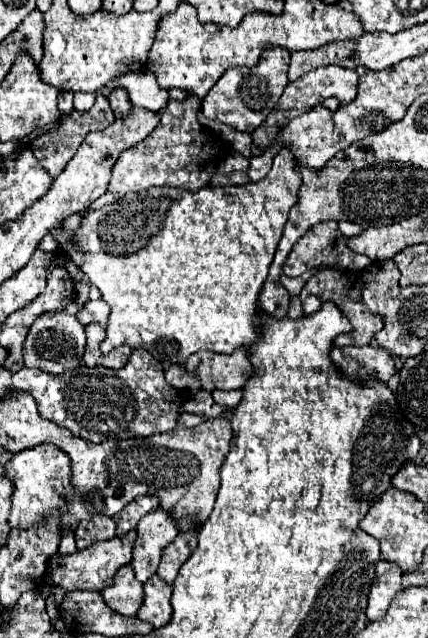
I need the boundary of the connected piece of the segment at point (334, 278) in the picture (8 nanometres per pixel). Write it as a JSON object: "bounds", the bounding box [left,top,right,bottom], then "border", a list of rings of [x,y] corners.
{"bounds":[300,269,384,347],"border":[[[318,269],[308,281],[306,285],[302,287],[302,293],[300,293],[300,299],[302,299],[302,305],[304,305],[304,313],[314,313],[320,309],[320,305],[324,301],[334,301],[338,305],[338,309],[348,317],[348,321],[352,323],[352,331],[350,333],[344,333],[344,335],[338,335],[334,339],[334,345],[338,347],[344,347],[344,345],[356,345],[356,347],[362,347],[362,345],[370,345],[372,337],[384,327],[384,319],[382,315],[378,313],[372,313],[364,303],[362,303],[362,275],[356,273],[356,271],[338,271],[338,269]]]}

